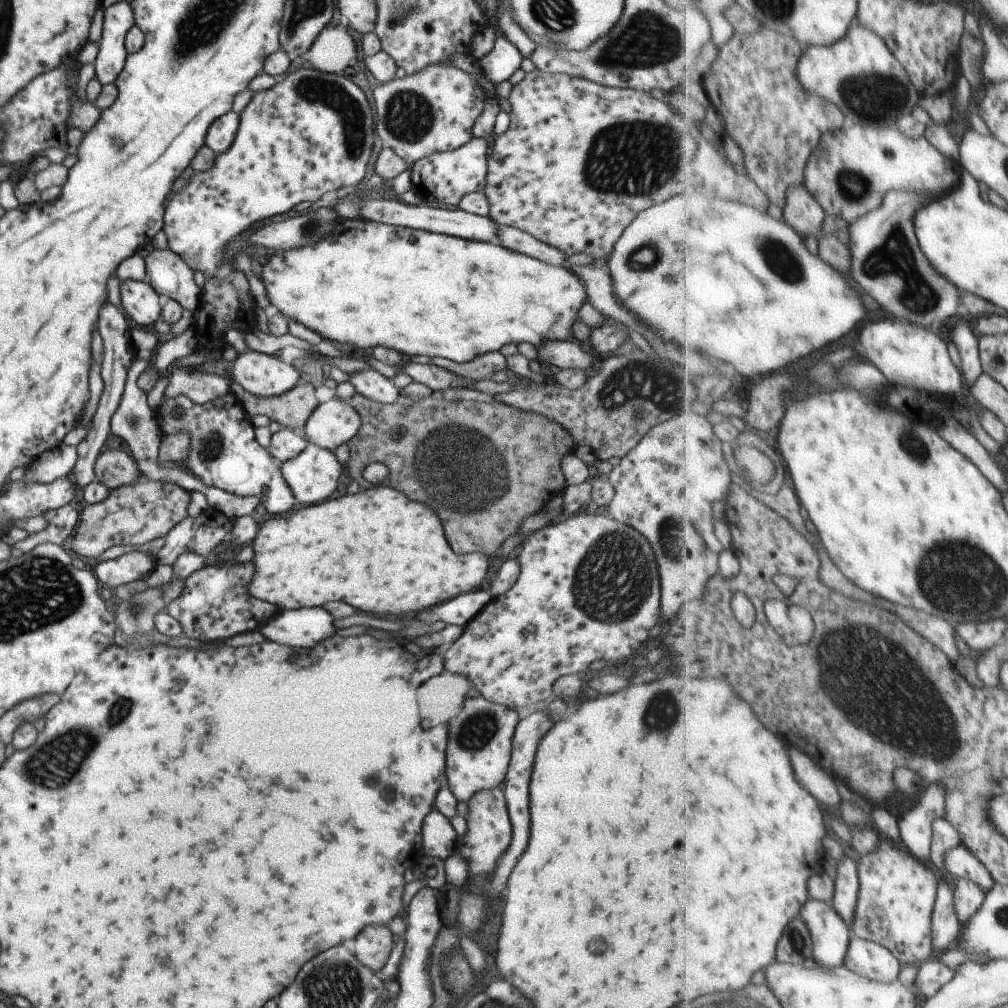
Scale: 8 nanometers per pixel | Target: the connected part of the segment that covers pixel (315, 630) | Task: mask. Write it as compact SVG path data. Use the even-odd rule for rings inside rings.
M323 608L282 609L259 632L271 642L311 649L335 635L333 620Z

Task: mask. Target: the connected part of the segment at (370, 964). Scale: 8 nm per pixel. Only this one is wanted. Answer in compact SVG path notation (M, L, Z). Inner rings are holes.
M365 926L353 938L353 954L363 966L374 973L379 972L394 943L387 926Z

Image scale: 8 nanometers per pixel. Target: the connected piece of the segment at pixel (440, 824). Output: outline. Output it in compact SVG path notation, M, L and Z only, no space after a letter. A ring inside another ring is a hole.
M433 809L425 815L421 836L424 855L444 860L453 854L457 836L448 819L439 811Z

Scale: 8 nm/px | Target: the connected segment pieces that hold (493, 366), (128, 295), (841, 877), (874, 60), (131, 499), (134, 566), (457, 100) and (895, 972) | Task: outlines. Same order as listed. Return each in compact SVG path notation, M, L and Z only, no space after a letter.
M497 350L481 354L481 358L477 356L473 360L463 361L462 363L456 363L447 359L443 360L443 358L433 358L429 364L446 368L463 377L467 382L481 380L481 378L489 379L497 370L504 370L506 368L505 357Z
M145 280L121 282L119 302L135 327L149 326L160 318L161 296Z
M849 850L843 851L842 859L837 861L836 871L838 873L835 880L836 891L833 904L852 928L852 920L854 919L860 889L858 864L856 860L851 858L851 854L847 853Z
M853 18L845 38L831 46L805 47L798 65L798 75L810 93L817 93L837 103L849 123L877 124L895 127L898 120L910 115L923 95L912 83L908 70L893 54L885 39L873 29Z
M143 476L129 484L111 489L103 501L87 505L79 513L72 536L66 544L78 558L98 560L99 554L118 544L145 544L148 540L166 535L185 515L188 494L177 484L151 481Z
M133 551L95 565L92 573L100 585L113 590L116 586L143 578L151 566L155 566L154 557Z
M449 63L424 66L402 78L393 77L371 91L375 110L374 134L408 167L435 151L452 151L472 136L472 126L480 117L483 92L473 77Z
M853 935L844 965L862 977L882 983L892 983L899 978L900 960L882 944Z

